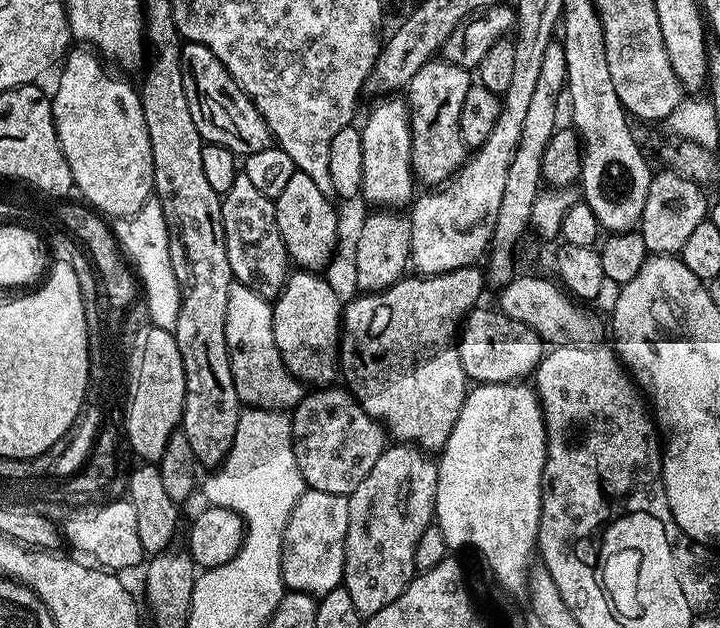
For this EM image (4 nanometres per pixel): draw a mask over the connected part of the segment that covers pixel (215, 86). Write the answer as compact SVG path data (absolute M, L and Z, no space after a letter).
M187 41L181 47L181 57L183 89L186 90L187 104L202 140L225 145L237 156L273 147L274 137L264 116L226 70L224 63L208 47Z

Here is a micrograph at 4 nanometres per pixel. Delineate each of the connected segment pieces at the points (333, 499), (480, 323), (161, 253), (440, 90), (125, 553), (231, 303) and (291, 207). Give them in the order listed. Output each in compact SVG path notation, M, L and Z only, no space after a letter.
M305 490L290 514L290 522L286 522L286 530L282 538L282 578L285 589L293 592L305 592L308 596L319 598L325 596L330 590L341 587L344 583L347 529L347 496Z
M477 306L467 313L458 332L458 358L469 381L476 384L511 384L531 377L546 351L546 342L530 326L514 322L499 310Z
M159 199L148 200L134 215L117 219L114 231L116 239L120 241L120 247L123 248L138 277L143 303L148 305L149 321L158 328L175 329L176 315L180 309L180 283L176 280L170 258L170 233Z
M433 58L414 74L406 89L406 103L412 126L412 174L417 181L424 184L440 186L448 182L466 161L466 145L460 137L460 111L466 94L472 89L474 76L469 69L449 64L443 58Z
M120 498L102 505L100 509L92 507L96 506L76 506L71 509L73 512L62 523L62 532L67 543L69 540L78 551L93 556L97 560L93 561L105 569L139 569L145 563L146 553L138 538L138 518L134 514L134 506L127 498Z
M233 282L230 286L226 306L226 342L238 398L245 405L292 410L303 399L305 385L284 367L284 359L274 342L272 304L245 284Z
M297 170L290 182L286 182L282 194L274 198L278 230L284 239L288 259L304 270L324 270L320 268L331 262L332 251L336 248L336 235L340 232L340 220L328 201L329 193L324 193L316 183L317 177Z

